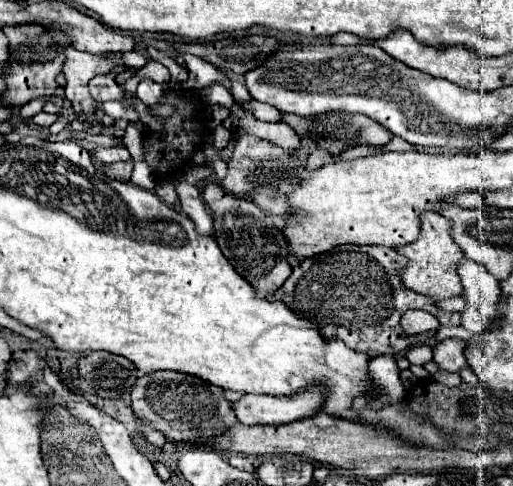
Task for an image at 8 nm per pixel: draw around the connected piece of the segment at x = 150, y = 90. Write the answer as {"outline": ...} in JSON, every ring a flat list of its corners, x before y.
{"outline":[[142,79,140,85,138,85,138,91,136,91,138,99,146,105,146,107,152,107,160,101,162,97,162,85,152,81,152,79]]}

